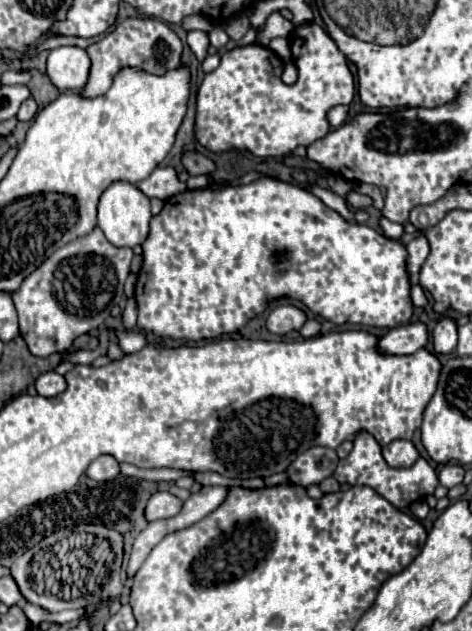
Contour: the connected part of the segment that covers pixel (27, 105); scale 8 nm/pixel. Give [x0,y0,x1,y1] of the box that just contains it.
[17,99,37,121]

